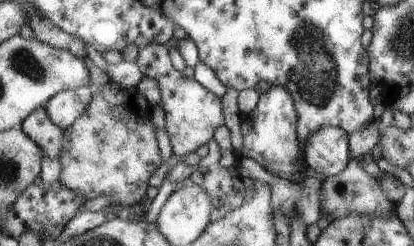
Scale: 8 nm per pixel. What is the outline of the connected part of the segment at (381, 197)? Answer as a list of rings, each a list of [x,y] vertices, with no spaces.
[[[363,156],[349,158],[344,170],[322,181],[321,217],[330,216],[335,219],[349,216],[349,214],[371,214],[371,216],[387,218],[395,213],[395,205],[388,200],[387,194],[381,189],[380,182],[362,169],[362,159]]]

